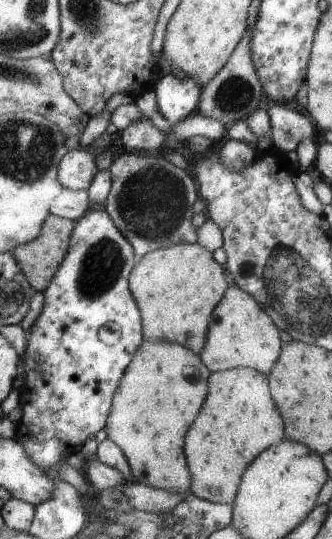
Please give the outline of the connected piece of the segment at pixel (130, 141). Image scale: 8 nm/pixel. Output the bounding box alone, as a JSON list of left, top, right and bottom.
[122,119,165,152]

